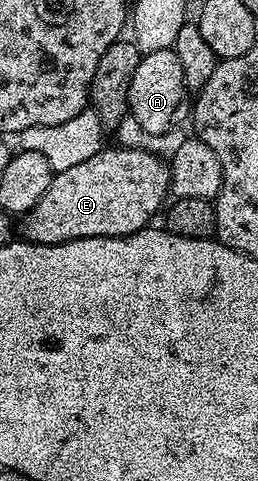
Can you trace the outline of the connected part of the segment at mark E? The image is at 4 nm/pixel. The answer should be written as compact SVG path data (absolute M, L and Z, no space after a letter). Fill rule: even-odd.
M120 145L106 146L95 157L75 165L72 169L63 169L54 174L47 193L35 201L35 205L26 215L20 216L19 235L24 242L39 245L59 245L87 237L119 237L130 235L150 226L153 219L166 206L169 195L169 165L160 155L153 155L143 149Z

